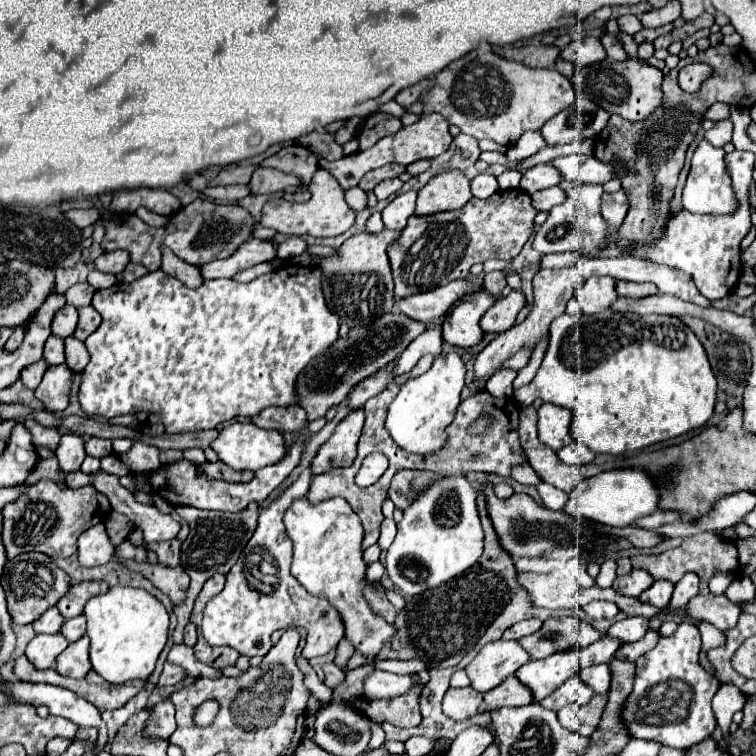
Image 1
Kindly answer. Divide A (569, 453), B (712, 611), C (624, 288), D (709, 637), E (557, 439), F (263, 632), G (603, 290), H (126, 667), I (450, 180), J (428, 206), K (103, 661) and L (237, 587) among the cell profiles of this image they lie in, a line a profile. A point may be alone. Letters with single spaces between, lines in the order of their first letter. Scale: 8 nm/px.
A
B
C
D
E
F L
G
H K
I J

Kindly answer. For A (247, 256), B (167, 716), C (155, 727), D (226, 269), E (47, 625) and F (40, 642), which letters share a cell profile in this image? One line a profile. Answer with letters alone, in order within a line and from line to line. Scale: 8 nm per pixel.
A D
B C
E
F

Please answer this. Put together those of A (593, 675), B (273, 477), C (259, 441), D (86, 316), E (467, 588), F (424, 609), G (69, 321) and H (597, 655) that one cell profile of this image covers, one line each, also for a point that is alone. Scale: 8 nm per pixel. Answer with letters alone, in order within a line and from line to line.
A
B
C
D
E F
G
H

